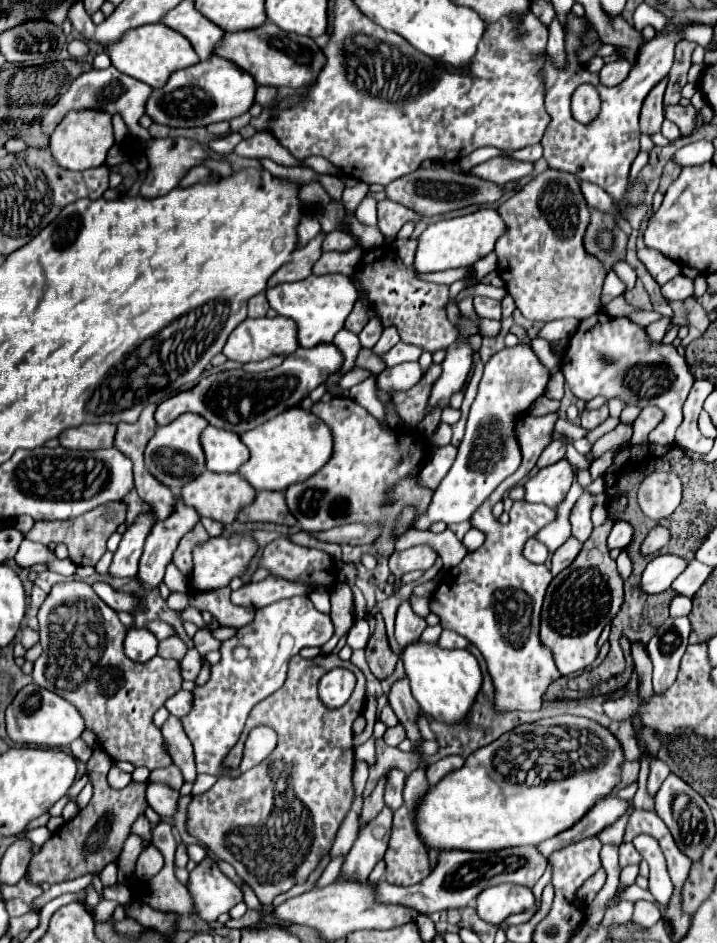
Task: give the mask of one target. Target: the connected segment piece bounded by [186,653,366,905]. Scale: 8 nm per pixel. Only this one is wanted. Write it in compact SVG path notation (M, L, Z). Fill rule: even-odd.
M320 653L314 659L302 659L300 655L290 659L288 679L274 695L260 701L248 715L246 727L226 757L228 767L238 767L242 761L244 741L250 729L258 725L268 725L278 733L276 749L256 767L240 775L238 779L220 777L212 789L202 795L194 795L188 805L186 831L196 837L202 845L210 849L216 859L230 863L236 873L244 879L244 883L256 893L262 905L270 905L272 899L280 893L286 893L290 887L304 883L306 877L316 869L320 859L330 851L336 831L344 821L352 799L352 769L354 769L354 747L352 747L352 723L362 713L366 699L366 679L358 667L350 661L342 661L338 655ZM334 667L350 669L356 675L356 689L348 703L338 709L328 709L320 703L318 697L318 681L324 673Z

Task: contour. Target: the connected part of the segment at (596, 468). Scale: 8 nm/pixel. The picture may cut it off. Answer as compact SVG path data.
M610 449L608 453L604 453L600 459L596 459L596 461L590 465L590 475L592 475L592 479L598 479L598 477L608 469L608 465L610 465L612 459L614 459L614 453L616 453L616 449Z

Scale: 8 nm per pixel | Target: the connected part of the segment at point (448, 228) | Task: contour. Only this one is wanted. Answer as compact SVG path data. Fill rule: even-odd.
M480 209L470 215L440 219L428 225L428 229L418 237L414 267L418 273L434 273L434 271L446 271L454 267L474 265L478 259L494 251L494 243L504 231L506 231L504 221L500 219L496 209Z

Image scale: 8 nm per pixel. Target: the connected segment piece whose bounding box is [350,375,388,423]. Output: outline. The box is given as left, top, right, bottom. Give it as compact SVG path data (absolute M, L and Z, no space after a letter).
M372 375L372 377L368 377L366 381L362 381L360 385L352 387L350 397L352 397L356 403L360 403L370 415L376 415L376 419L380 419L380 423L388 423L386 413L384 413L384 407L382 407L382 403L378 401L378 397L376 397L376 393L374 393L374 379L376 379L376 377Z

